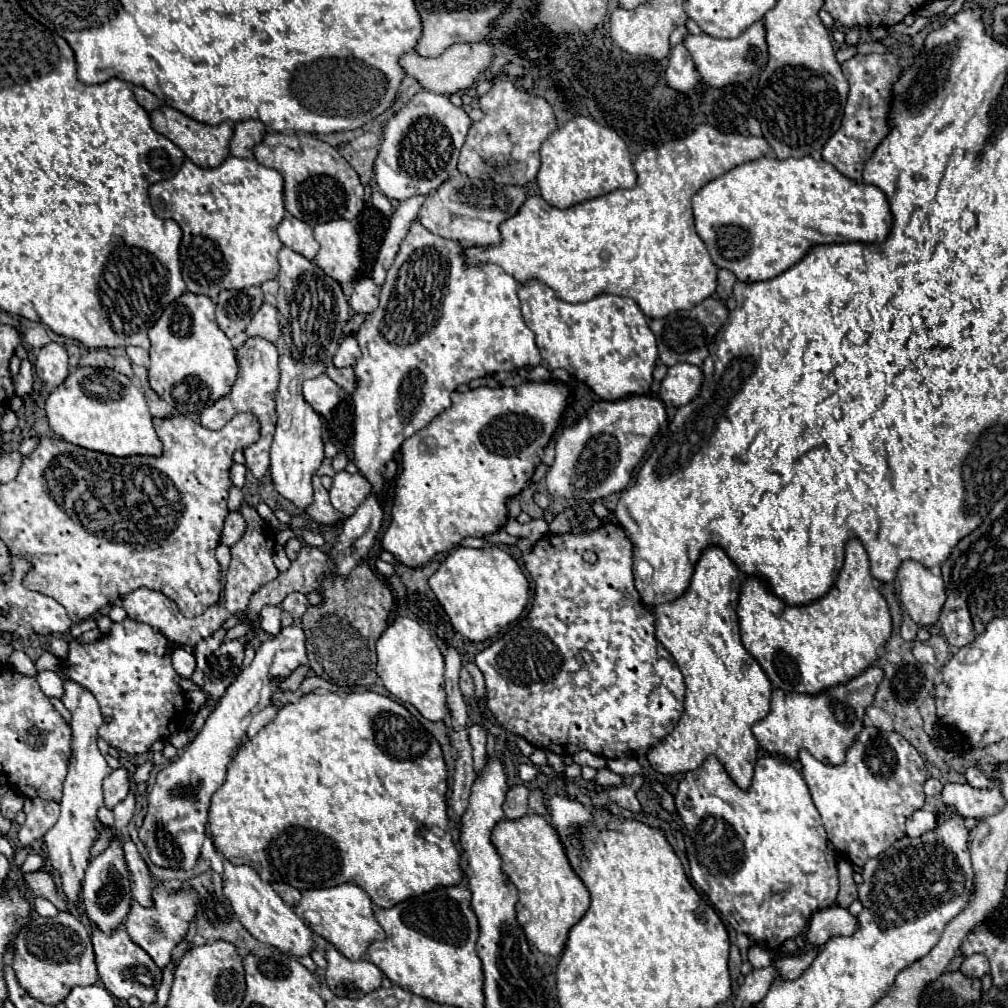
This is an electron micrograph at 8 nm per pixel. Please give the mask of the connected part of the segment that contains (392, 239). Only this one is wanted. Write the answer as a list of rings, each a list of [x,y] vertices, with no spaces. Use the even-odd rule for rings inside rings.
[[[417,196],[417,198],[409,198],[405,202],[399,202],[399,208],[391,216],[391,226],[389,226],[389,230],[385,234],[383,246],[379,250],[379,256],[377,256],[373,272],[371,272],[371,276],[373,276],[373,280],[375,280],[377,286],[383,286],[385,274],[387,274],[387,270],[389,270],[389,266],[391,266],[397,250],[399,250],[401,240],[407,234],[407,228],[411,226],[413,218],[417,218],[423,200],[425,200],[425,196]]]

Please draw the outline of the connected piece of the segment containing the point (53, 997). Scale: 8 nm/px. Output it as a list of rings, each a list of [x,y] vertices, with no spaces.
[[[59,912],[55,918],[33,916],[15,938],[13,970],[19,984],[37,1000],[45,1004],[57,1004],[75,986],[97,984],[97,964],[89,938],[89,928],[71,912]]]

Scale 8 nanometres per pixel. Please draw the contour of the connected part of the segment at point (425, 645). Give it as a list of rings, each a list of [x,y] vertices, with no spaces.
[[[399,618],[377,640],[377,674],[383,686],[401,702],[413,704],[419,714],[431,722],[445,722],[451,732],[451,710],[443,680],[443,654],[431,634],[411,618]]]

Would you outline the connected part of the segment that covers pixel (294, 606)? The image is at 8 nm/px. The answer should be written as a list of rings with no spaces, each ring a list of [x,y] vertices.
[[[291,592],[291,594],[283,600],[281,608],[283,608],[285,612],[289,612],[295,620],[299,620],[299,618],[305,614],[305,610],[309,608],[309,602],[307,602],[305,594],[301,594],[301,592]]]

